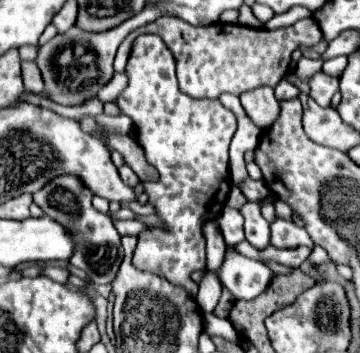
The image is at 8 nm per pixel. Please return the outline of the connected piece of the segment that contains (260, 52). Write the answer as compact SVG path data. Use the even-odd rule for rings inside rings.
M160 16L158 20L140 26L128 34L114 60L114 72L122 72L130 54L132 40L140 34L158 34L172 50L178 66L180 90L192 98L218 98L222 92L242 94L258 86L276 86L276 82L286 74L290 66L290 56L298 48L312 48L322 40L320 26L314 18L304 18L288 28L248 28L240 24L210 24L192 26L176 16Z

